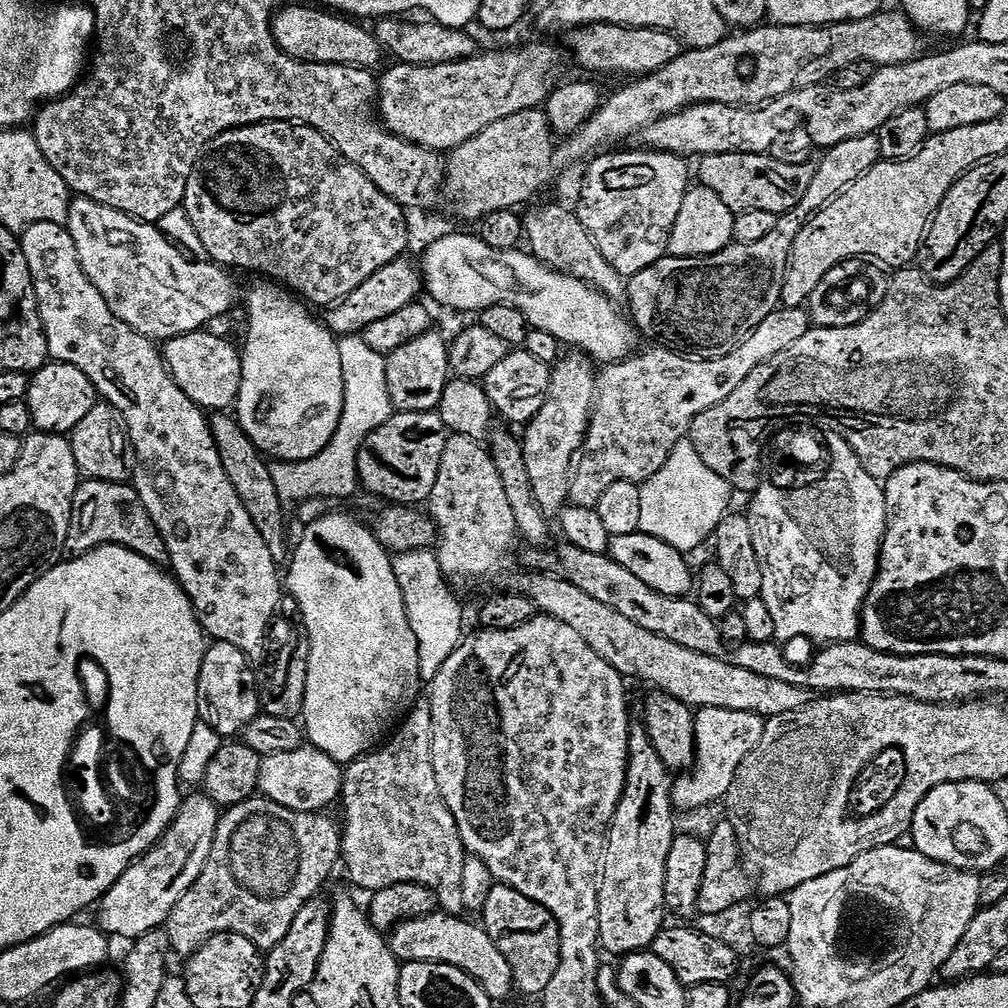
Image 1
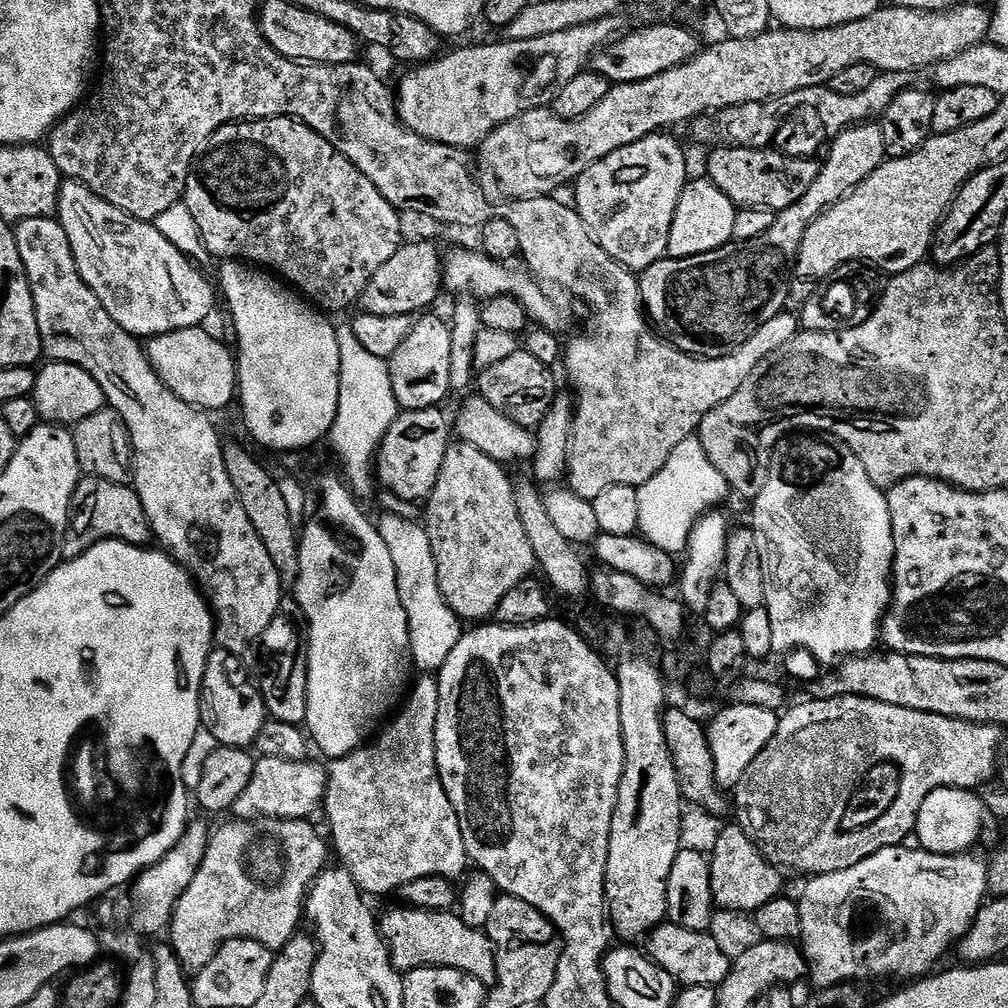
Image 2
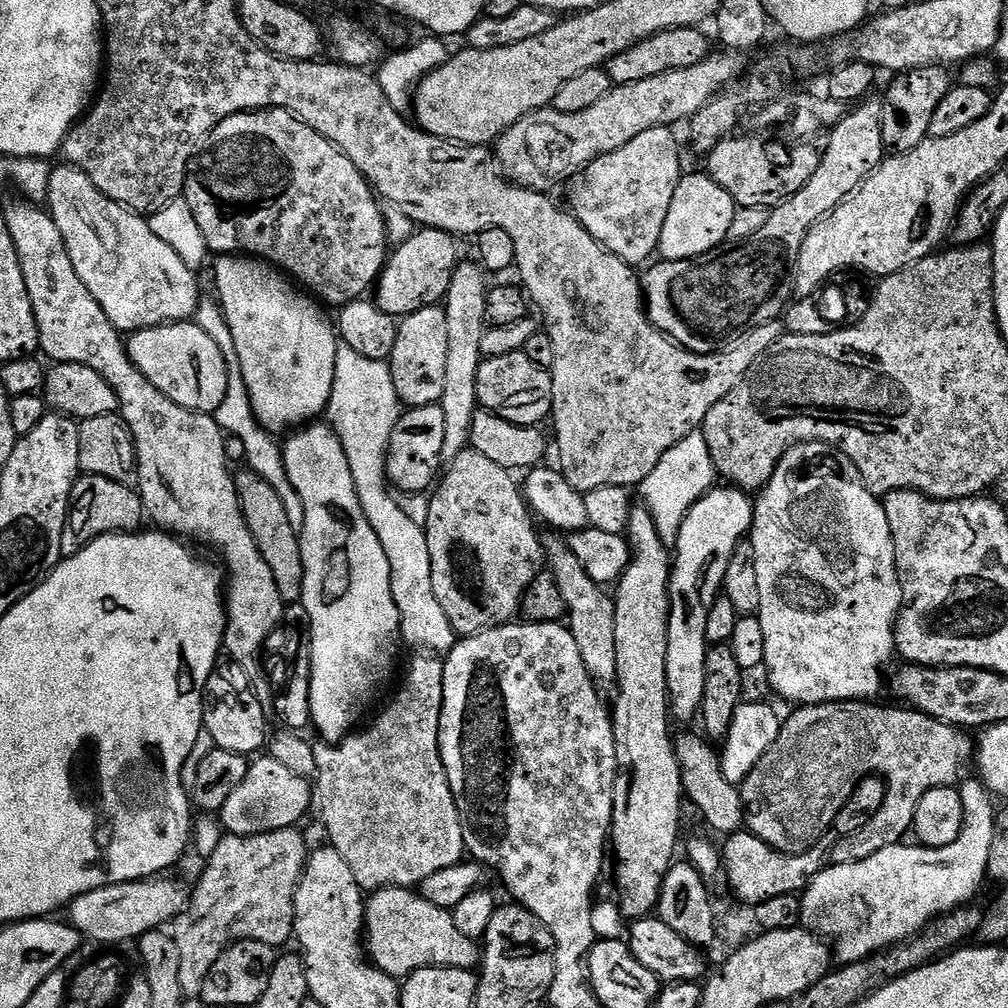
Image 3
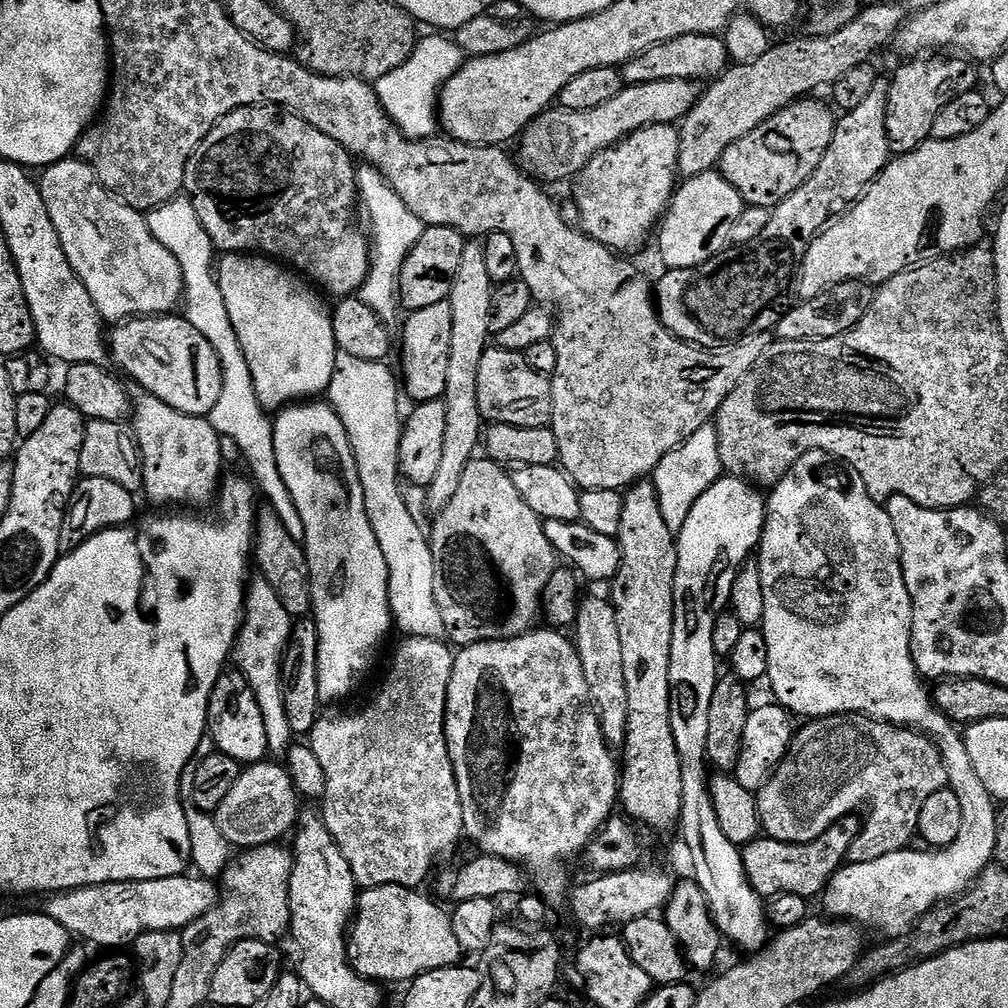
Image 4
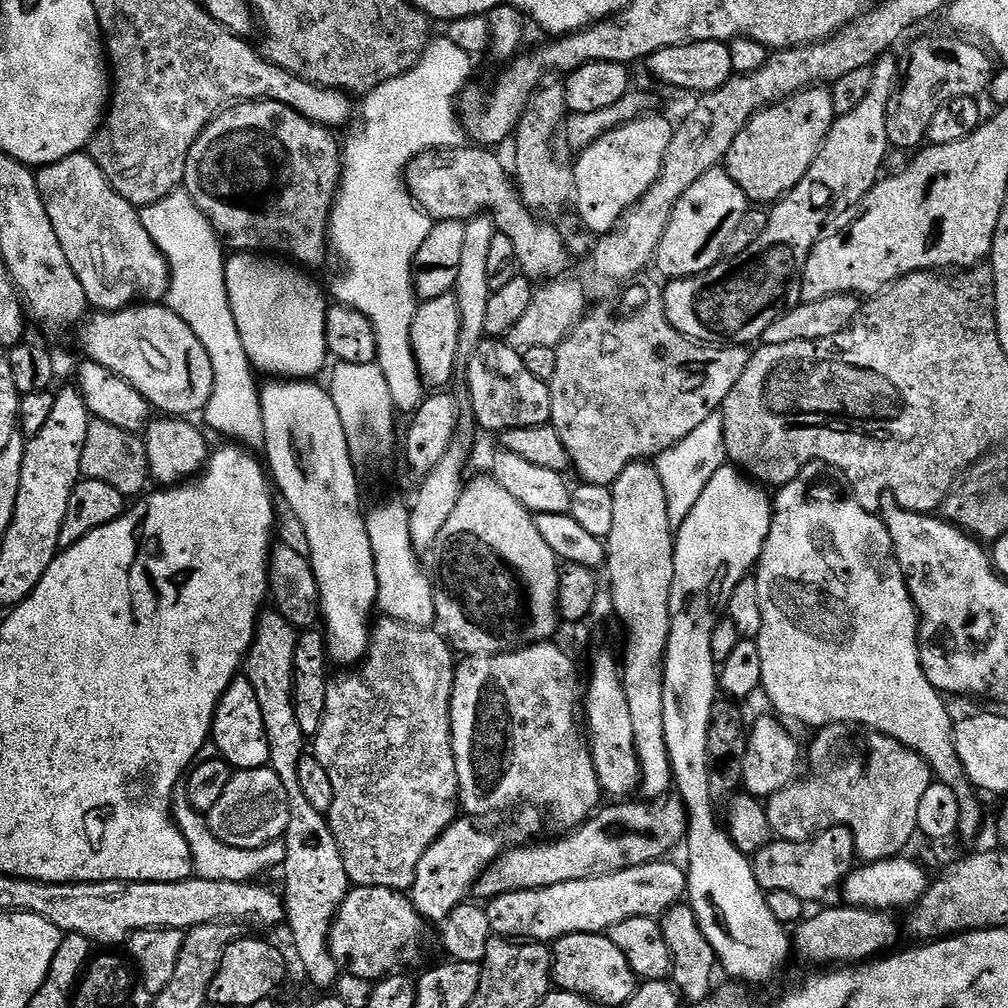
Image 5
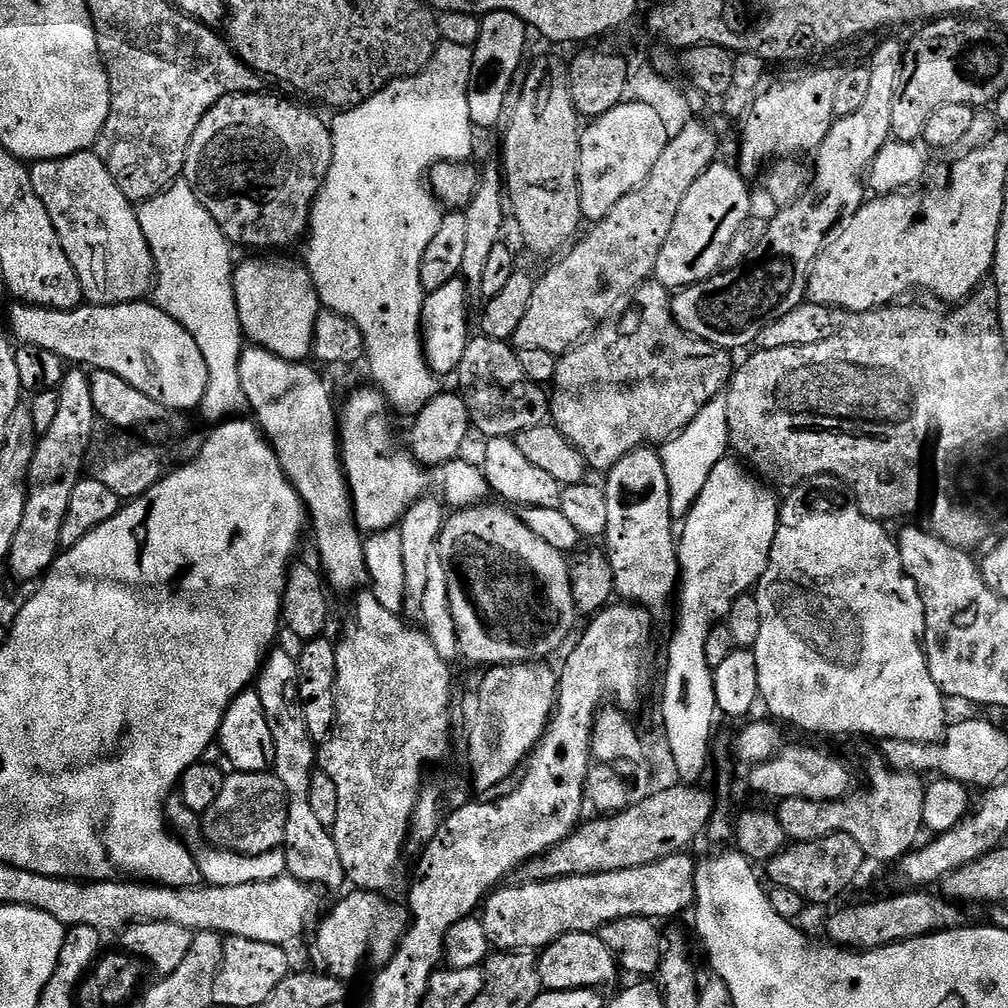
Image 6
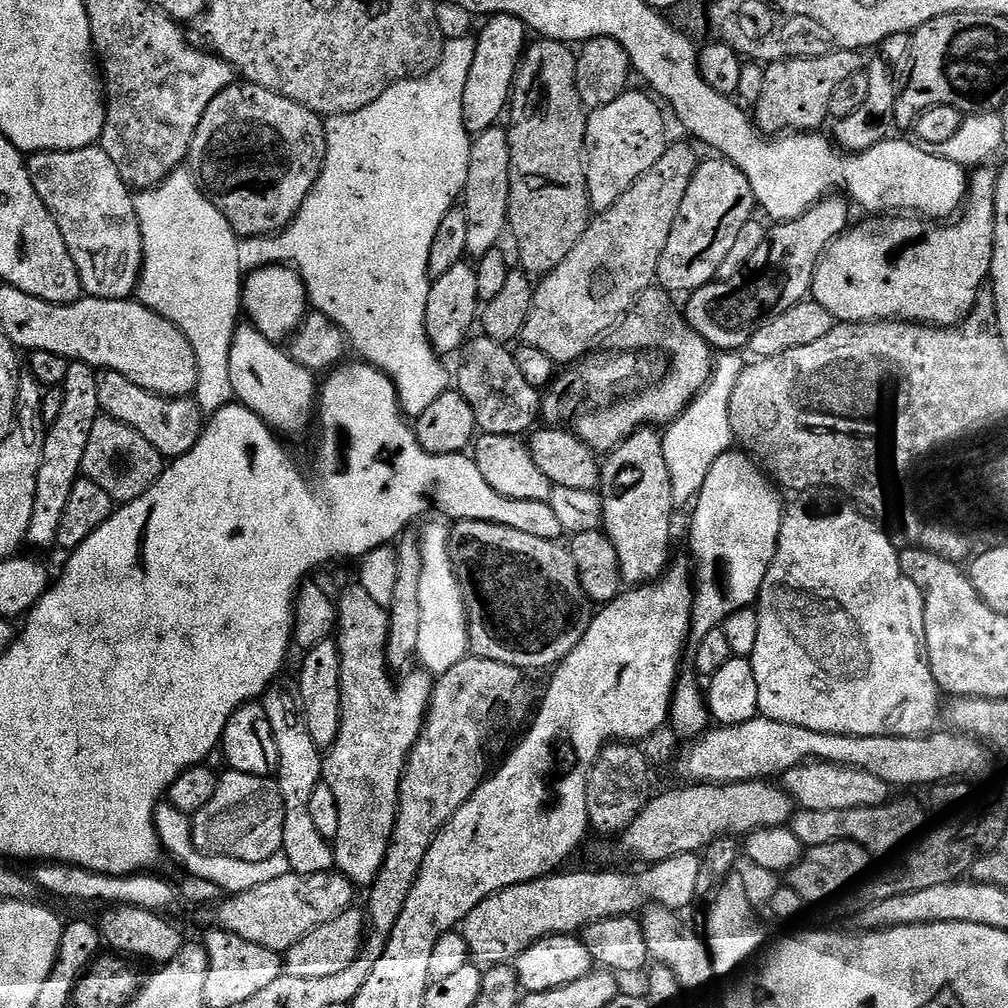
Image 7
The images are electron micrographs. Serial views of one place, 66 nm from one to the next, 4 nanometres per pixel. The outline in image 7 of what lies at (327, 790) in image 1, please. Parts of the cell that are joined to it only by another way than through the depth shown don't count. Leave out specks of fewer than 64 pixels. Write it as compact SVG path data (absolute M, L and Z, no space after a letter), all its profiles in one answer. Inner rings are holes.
M225 771L214 798L202 810L191 813L192 841L198 850L212 856L229 856L242 862L260 862L282 851L284 803L282 790L272 776Z

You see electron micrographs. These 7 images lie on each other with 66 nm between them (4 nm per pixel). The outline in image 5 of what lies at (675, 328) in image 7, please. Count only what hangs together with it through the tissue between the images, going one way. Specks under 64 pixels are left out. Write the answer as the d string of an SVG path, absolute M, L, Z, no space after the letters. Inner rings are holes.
M640 278L629 283L623 289L623 291L625 290L624 297L617 304L600 304L597 308L596 305L589 307L583 318L572 327L571 334L565 337L563 342L555 348L558 354L558 366L554 369L554 378L551 384L548 385L550 402L552 403L550 423L552 429L558 434L558 438L562 440L562 446L566 448L571 467L574 472L576 468L577 474L580 475L579 479L586 484L610 486L616 481L618 474L622 474L622 470L626 470L626 466L661 456L666 450L670 450L678 442L682 442L682 438L686 438L686 434L698 430L698 426L702 426L702 422L706 422L706 418L713 416L717 409L723 405L724 399L730 394L730 390L734 390L738 378L742 378L742 370L746 370L748 365L750 352L747 347L702 344L699 340L691 340L689 336L683 336L681 332L674 330L666 318L664 293L661 285L659 283L656 285L652 280L644 279Z

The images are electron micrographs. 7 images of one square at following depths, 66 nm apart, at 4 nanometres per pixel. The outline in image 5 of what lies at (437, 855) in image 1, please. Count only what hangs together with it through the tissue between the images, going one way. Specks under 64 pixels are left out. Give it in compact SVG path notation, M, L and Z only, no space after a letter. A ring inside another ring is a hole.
M380 618L371 629L368 641L368 652L362 663L355 670L344 670L340 677L329 679L326 690L326 710L322 718L322 726L314 738L314 755L322 762L322 770L330 774L330 782L334 785L334 804L326 814L330 830L336 839L338 850L342 854L342 862L346 866L349 881L358 888L393 888L396 892L407 893L416 881L418 862L422 862L422 854L430 850L437 838L452 825L458 816L458 778L454 766L454 750L452 749L452 719L450 718L450 702L452 687L456 677L457 657L447 640L439 631L432 628L419 628L413 624L403 624L397 620Z

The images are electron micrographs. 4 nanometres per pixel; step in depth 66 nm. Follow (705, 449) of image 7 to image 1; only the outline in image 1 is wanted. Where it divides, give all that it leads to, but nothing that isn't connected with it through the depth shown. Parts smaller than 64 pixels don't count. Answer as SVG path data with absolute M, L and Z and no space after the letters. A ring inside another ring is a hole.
M685 438L682 442L678 442L678 446L674 446L670 458L666 458L666 466L662 466L658 474L654 474L640 485L642 498L640 531L674 546L674 550L691 554L695 548L700 548L707 540L709 543L713 539L722 518L729 515L731 508L728 507L732 504L732 496L734 497L732 485L726 482L726 478L718 478L718 474L714 474L714 470L710 470L710 466L702 462L698 450L694 450L691 439Z

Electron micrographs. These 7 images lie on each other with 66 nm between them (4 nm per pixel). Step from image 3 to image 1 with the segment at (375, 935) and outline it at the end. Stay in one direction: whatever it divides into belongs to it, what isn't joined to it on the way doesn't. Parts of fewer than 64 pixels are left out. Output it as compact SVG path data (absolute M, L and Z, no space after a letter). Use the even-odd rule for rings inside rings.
M437 910L430 916L404 920L390 933L392 953L396 955L397 960L404 964L409 964L410 962L434 962L435 964L454 966L458 970L470 974L470 978L474 978L474 982L478 982L482 986L482 990L486 990L486 994L493 1002L510 999L511 996L514 996L514 985L510 962L506 962L506 954L502 954L502 950L498 950L494 938L490 938L490 934L484 927L479 923L471 924L470 921L463 920L464 918L460 914L449 914L443 910Z

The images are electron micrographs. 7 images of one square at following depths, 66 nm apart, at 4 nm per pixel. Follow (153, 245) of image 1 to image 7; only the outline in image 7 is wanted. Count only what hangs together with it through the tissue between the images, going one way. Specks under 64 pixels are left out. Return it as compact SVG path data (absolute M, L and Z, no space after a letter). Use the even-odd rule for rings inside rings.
M99 146L79 148L73 152L34 152L27 157L27 162L30 182L34 182L38 198L42 198L54 222L58 222L62 238L66 238L66 250L70 250L70 258L74 258L81 289L88 296L96 296L100 300L129 299L140 283L144 247L133 193L118 174L114 162L106 158L103 148Z

